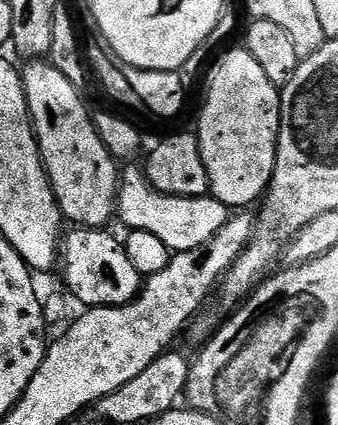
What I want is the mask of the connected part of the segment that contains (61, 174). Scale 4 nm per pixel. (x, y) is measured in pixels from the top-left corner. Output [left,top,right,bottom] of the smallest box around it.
[22,59,121,229]

